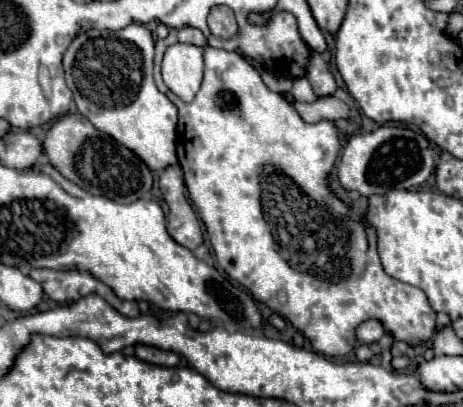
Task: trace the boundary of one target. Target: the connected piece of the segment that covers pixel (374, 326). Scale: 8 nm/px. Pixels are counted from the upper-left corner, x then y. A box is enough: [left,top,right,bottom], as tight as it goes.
[355,320,385,344]

